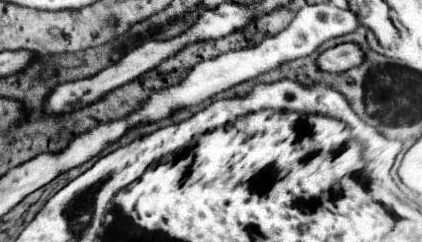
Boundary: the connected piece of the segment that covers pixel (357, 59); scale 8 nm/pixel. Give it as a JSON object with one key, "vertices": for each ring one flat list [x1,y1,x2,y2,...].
{"vertices":[[357,43,337,45,333,49,327,49,317,59,317,63,319,63,321,69,335,71,335,73,341,73,341,71,347,71,347,69,359,67,363,61,365,61,365,53,363,53,363,49]]}

